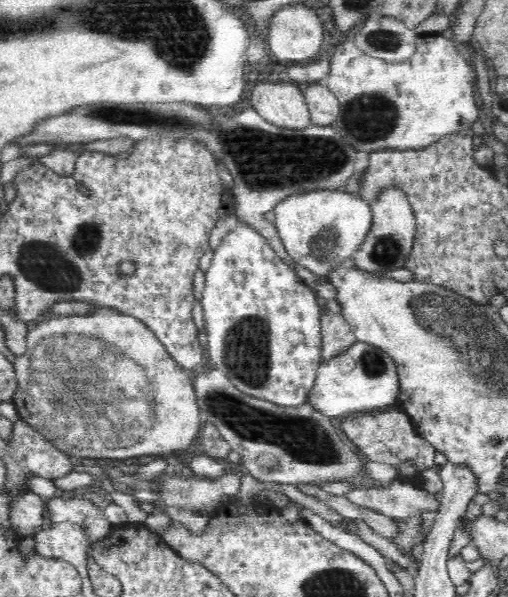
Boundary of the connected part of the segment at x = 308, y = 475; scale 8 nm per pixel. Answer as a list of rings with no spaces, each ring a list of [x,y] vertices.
[[[219,368],[198,369],[194,389],[203,422],[215,426],[227,444],[235,448],[235,452],[241,456],[245,472],[249,472],[253,478],[273,484],[296,485],[349,480],[351,484],[355,484],[355,488],[379,488],[377,482],[363,476],[363,462],[359,460],[359,456],[339,438],[339,434],[333,430],[331,420],[327,420],[328,416],[323,416],[313,405],[306,403],[285,408],[283,405],[273,405],[272,402],[252,397],[241,392]]]

